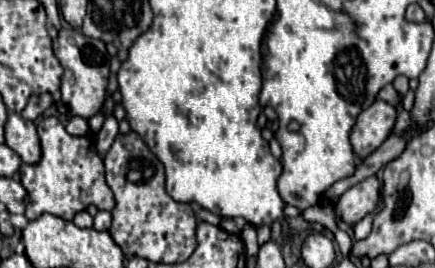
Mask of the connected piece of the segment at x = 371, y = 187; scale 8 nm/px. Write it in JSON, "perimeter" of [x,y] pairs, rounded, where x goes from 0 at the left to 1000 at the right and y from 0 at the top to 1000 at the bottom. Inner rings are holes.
{"perimeter":[[[841,660],[832,683],[805,698],[791,728],[768,757],[768,795],[777,825],[800,840],[823,832],[837,802],[860,787],[874,743],[874,675],[864,660]]]}

